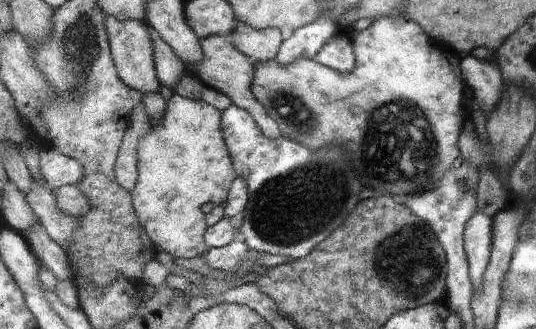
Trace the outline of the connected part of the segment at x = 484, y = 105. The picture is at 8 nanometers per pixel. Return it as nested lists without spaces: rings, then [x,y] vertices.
[[[466,55],[462,57],[462,76],[464,81],[466,81],[467,88],[474,88],[476,102],[480,104],[480,108],[490,112],[496,106],[496,102],[500,100],[500,94],[502,94],[504,78],[501,75],[499,64],[494,59],[481,59],[472,55]]]

